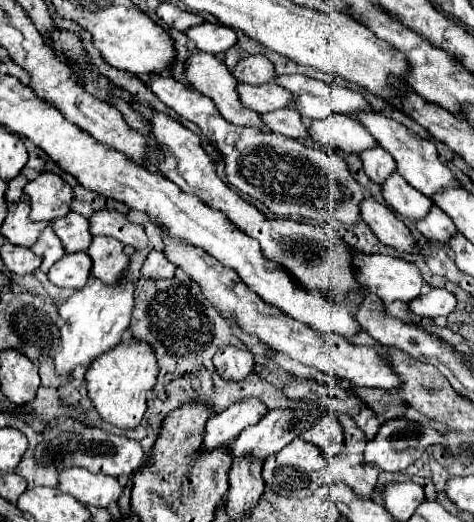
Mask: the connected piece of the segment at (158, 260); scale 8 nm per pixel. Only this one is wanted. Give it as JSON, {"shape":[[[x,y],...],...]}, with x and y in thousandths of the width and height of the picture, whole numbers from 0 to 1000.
{"shape":[[[321,481],[300,508],[304,534],[363,534],[367,519],[371,511],[346,492],[342,481]]]}

